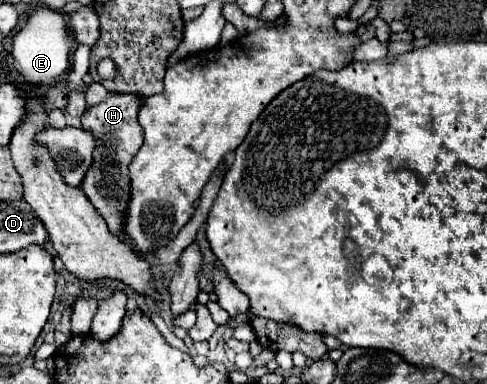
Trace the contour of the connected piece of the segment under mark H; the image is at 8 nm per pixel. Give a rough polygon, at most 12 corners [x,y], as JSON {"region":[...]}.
{"region":[[85,90],[93,164],[81,190],[127,240],[129,164],[143,144],[143,96]]}

